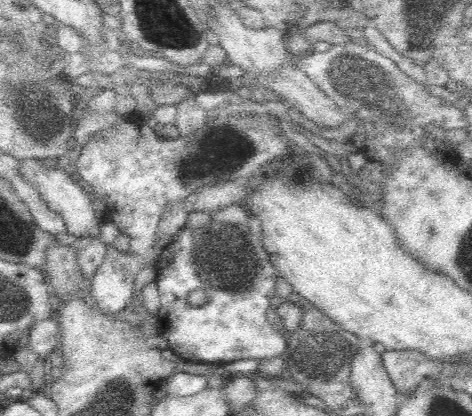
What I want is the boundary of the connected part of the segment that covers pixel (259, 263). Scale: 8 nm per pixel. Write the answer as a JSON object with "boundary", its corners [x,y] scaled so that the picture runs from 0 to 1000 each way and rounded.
{"boundary":[[[441,524],[436,534],[419,538],[419,543],[407,543],[398,538],[394,548],[386,548],[373,572],[343,601],[343,611],[335,615],[331,635],[331,683],[335,683],[335,702],[339,702],[339,750],[335,750],[335,784],[339,784],[339,803],[352,808],[356,817],[356,841],[364,841],[373,856],[381,856],[386,865],[394,870],[407,870],[407,875],[487,875],[487,870],[500,870],[500,865],[576,865],[581,856],[597,856],[610,837],[610,822],[602,817],[597,798],[589,788],[576,784],[576,774],[568,774],[568,740],[572,740],[572,721],[585,712],[581,707],[581,692],[585,692],[585,678],[593,668],[589,649],[576,639],[572,630],[572,611],[568,601],[559,596],[559,577],[555,577],[555,553],[530,553],[530,543],[521,538],[487,538],[483,543],[483,582],[479,582],[479,538],[470,534],[458,534],[449,524]]]}

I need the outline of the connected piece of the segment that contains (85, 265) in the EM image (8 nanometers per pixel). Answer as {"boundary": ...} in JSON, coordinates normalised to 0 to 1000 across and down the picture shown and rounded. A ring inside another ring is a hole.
{"boundary":[[[174,567],[153,591],[165,611],[169,654],[195,673],[208,644],[220,635],[220,620],[229,615],[229,591],[212,582],[212,572],[199,572],[199,567]]]}

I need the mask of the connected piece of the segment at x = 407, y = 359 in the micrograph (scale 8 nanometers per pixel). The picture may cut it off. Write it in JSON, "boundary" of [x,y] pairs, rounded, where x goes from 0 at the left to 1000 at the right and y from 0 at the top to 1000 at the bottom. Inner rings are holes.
{"boundary":[[[822,841],[809,851],[809,870],[847,947],[873,947],[903,909],[945,899],[936,870],[907,865],[894,846],[873,841]]]}

